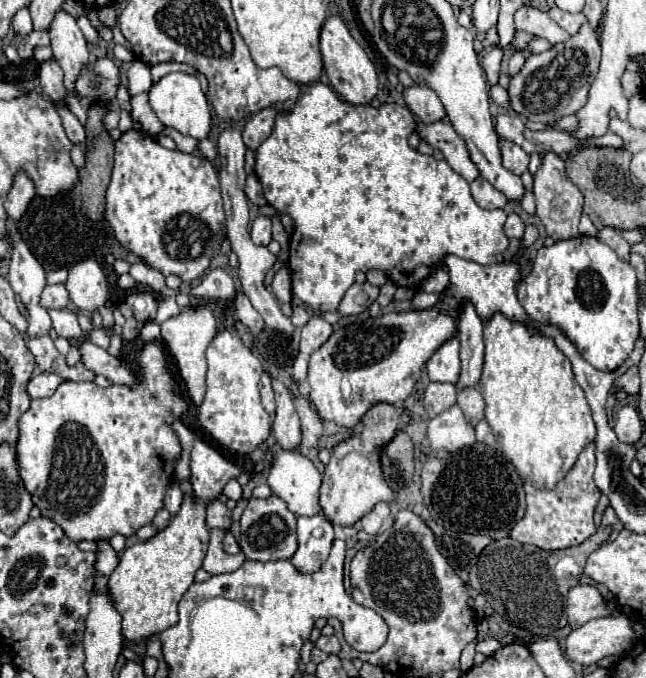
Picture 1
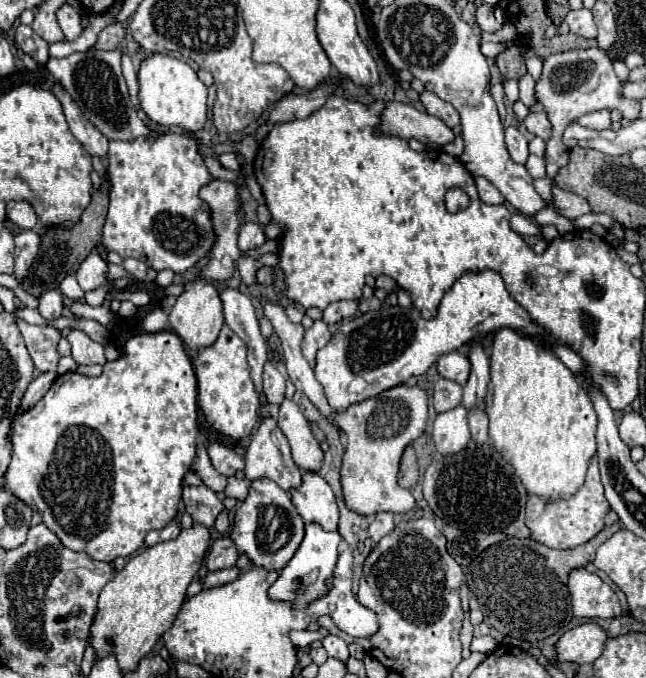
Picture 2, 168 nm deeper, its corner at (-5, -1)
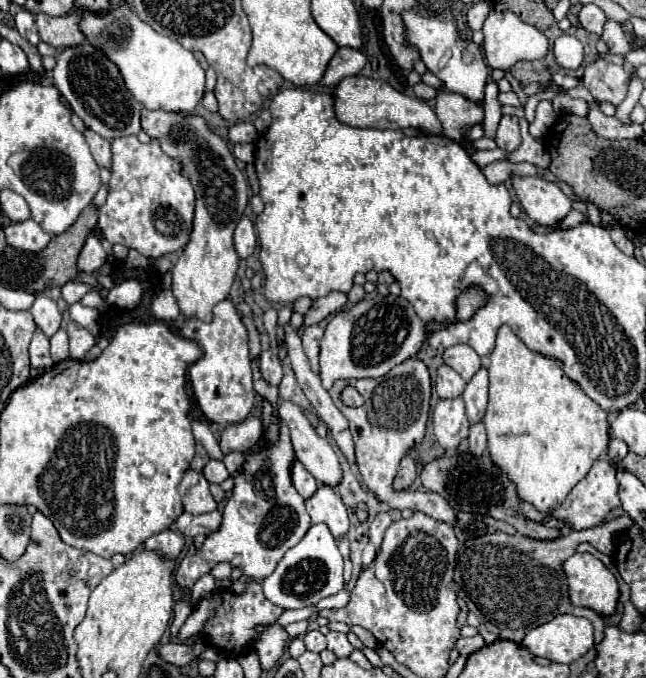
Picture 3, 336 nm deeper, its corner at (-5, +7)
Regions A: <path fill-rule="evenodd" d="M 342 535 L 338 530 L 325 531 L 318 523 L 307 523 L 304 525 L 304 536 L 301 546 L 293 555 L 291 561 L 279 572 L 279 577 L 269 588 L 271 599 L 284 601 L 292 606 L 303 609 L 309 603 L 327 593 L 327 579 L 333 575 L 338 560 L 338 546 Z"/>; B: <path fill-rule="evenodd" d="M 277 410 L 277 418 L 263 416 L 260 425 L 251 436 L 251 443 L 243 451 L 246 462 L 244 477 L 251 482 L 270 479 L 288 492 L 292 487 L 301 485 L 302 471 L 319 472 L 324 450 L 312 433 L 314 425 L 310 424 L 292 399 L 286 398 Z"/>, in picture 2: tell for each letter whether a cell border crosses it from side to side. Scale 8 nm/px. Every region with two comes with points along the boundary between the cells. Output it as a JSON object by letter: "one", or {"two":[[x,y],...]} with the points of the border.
{"A":"one","B":{"two":[[277,418],[278,428],[288,443],[291,457],[302,470]]}}

